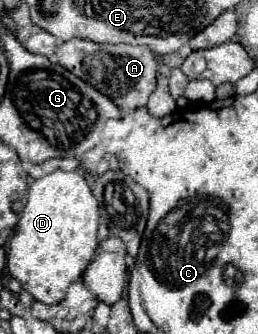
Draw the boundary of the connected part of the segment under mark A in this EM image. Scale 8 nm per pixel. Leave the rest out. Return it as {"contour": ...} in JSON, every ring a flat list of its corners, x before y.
{"contour":[[69,39,55,47,53,61,111,97,125,113,145,107,149,95,157,89,157,61,145,45,97,45,83,39]]}

